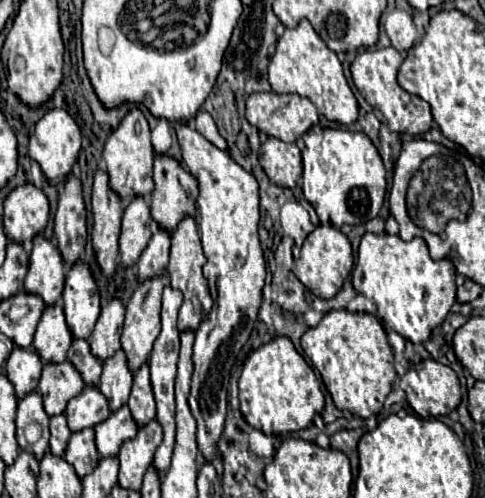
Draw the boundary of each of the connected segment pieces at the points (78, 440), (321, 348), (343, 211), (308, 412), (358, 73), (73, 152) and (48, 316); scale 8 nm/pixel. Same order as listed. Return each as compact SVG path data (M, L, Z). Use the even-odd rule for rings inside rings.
M93 428L87 430L79 430L73 432L65 450L65 460L69 464L73 464L75 472L83 478L87 476L91 470L95 470L97 462L99 462L99 452L95 446L95 432Z
M349 310L327 312L315 328L301 336L301 348L319 370L335 406L359 418L379 414L387 394L397 378L395 358L383 326L371 314L353 314Z
M325 128L321 134L307 132L297 140L303 156L301 189L317 216L323 212L341 228L343 224L367 224L373 220L385 200L387 180L383 160L365 132Z
M273 338L245 362L239 376L239 408L247 424L267 436L299 432L313 424L313 418L323 410L323 392L315 372L289 338Z
M371 48L371 50L361 52L355 58L355 62L351 64L351 76L361 96L375 110L377 118L389 126L391 132L417 136L431 128L433 118L431 118L431 110L427 102L423 102L419 96L409 96L397 84L397 70L403 64L403 60L405 60L403 54L399 54L395 48Z
M53 108L41 116L41 120L35 124L31 136L29 136L29 156L39 162L43 174L53 182L61 184L65 176L71 172L73 162L77 160L81 148L81 132L75 120L63 110L63 108Z
M55 304L55 306L45 308L39 320L37 332L35 332L35 340L33 340L33 348L37 350L41 360L43 362L63 362L67 358L71 340L73 336L65 320L63 306Z

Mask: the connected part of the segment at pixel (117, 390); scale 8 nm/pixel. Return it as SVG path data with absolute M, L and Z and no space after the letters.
M117 350L107 362L103 362L103 374L99 380L99 390L109 402L109 410L117 410L129 398L133 384L133 372L129 370L123 350Z

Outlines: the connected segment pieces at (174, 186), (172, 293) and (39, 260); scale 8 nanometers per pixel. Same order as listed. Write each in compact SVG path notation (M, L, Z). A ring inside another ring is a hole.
M167 154L155 156L155 190L151 192L151 216L163 228L175 228L183 216L195 216L195 176Z
M167 286L163 290L163 308L161 308L161 334L157 336L153 344L153 352L149 358L149 368L151 368L151 386L157 402L157 422L163 426L163 442L159 444L155 452L155 468L159 472L165 472L171 464L171 454L173 454L173 444L175 444L175 376L177 376L177 358L179 358L179 328L177 328L177 314L179 306L183 302L181 290L173 290Z
M43 234L33 238L33 252L29 274L25 278L25 292L39 294L45 304L55 304L61 298L65 284L65 266L59 248Z

